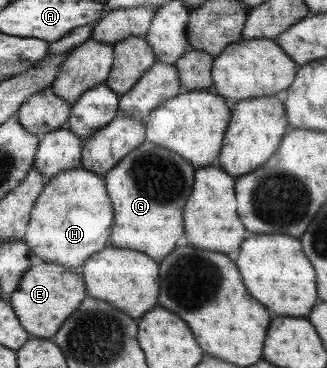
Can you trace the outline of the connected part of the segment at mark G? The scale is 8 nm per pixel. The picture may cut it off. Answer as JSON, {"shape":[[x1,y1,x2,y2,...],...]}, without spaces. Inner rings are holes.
{"shape":[[147,140,123,156,102,177,113,210,107,245,143,252,159,263,181,237,181,213,194,173,195,168,181,156]]}

